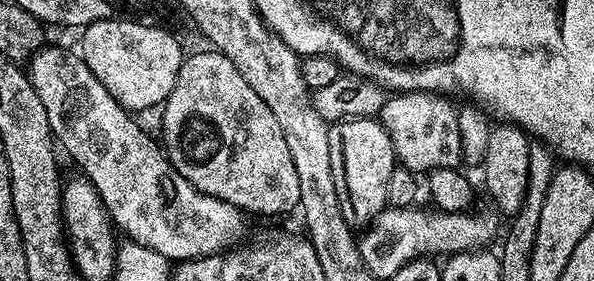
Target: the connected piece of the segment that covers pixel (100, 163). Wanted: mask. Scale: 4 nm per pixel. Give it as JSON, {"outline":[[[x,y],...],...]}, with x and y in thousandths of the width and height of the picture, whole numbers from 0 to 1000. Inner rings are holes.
{"outline":[[[88,157],[77,160],[49,210],[45,260],[59,327],[66,327],[66,356],[72,356],[72,384],[79,384],[79,427],[101,530],[109,530],[130,573],[130,591],[136,601],[131,609],[167,683],[184,772],[190,779],[192,808],[199,822],[210,819],[209,843],[215,858],[241,868],[293,936],[301,936],[370,904],[397,879],[411,851],[406,843],[412,833],[412,751],[362,698],[348,698],[322,658],[286,584],[273,509],[259,480],[258,495],[224,423],[229,416],[205,384],[194,342],[187,342],[187,327],[173,313],[173,299],[167,299],[160,256],[146,242],[135,189],[123,181],[121,192],[120,181],[101,178]]]}

